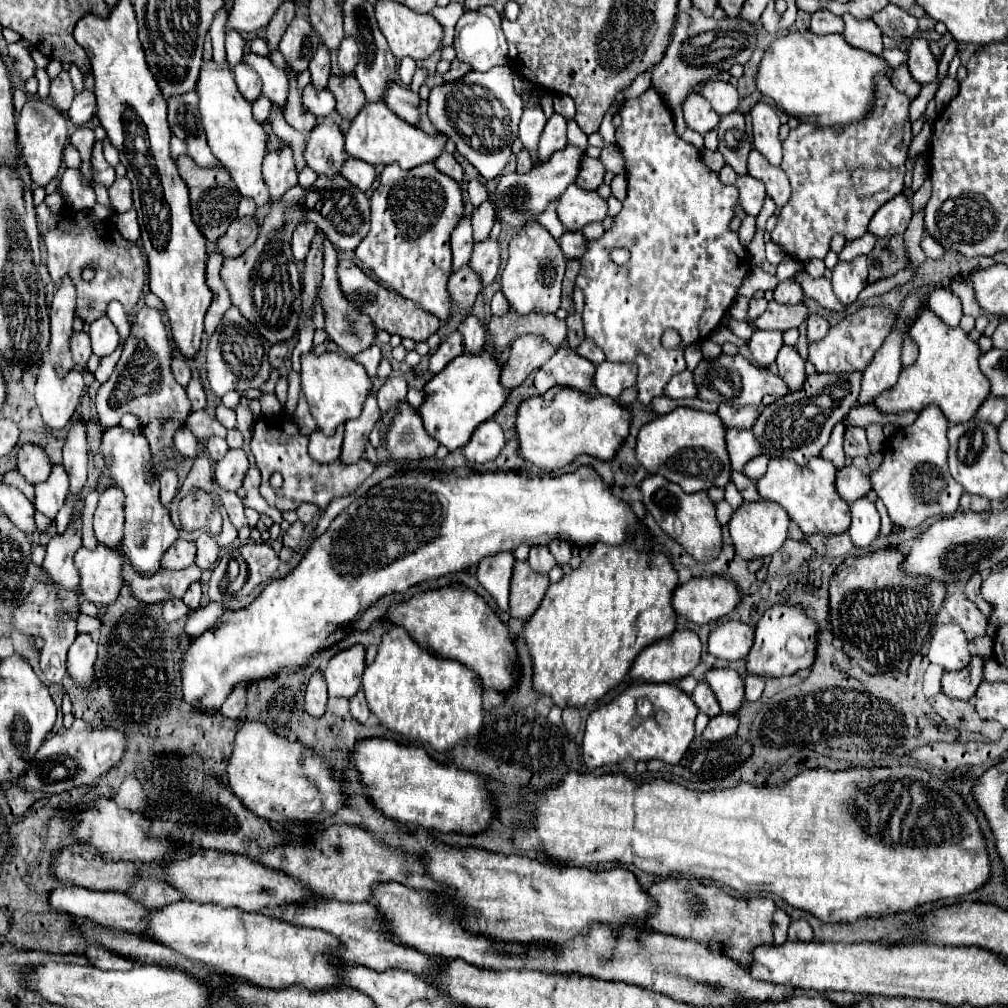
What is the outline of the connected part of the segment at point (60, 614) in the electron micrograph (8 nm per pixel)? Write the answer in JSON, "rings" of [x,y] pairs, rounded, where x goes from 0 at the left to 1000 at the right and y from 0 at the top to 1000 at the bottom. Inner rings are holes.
{"rings":[[[40,576],[38,580],[34,580],[34,586],[26,592],[26,596],[18,600],[14,606],[12,618],[20,628],[34,630],[34,632],[40,630],[44,634],[44,642],[40,646],[40,666],[52,678],[62,676],[65,670],[65,648],[77,630],[75,628],[77,600],[79,594],[75,592],[73,586],[54,582],[50,576]]]}

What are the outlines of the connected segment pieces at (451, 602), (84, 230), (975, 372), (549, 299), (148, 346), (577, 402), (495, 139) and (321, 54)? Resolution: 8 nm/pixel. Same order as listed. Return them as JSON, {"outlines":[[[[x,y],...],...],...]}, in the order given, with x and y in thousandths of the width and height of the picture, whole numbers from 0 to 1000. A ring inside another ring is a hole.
{"outlines":[[[[438,582],[438,584],[415,588],[403,598],[389,600],[389,604],[385,606],[385,616],[389,616],[391,620],[401,622],[407,628],[407,632],[417,642],[427,646],[429,650],[438,652],[438,654],[454,656],[454,658],[462,660],[464,664],[468,664],[478,674],[478,680],[482,684],[488,682],[494,688],[502,688],[502,684],[510,684],[510,676],[514,676],[510,636],[506,634],[504,622],[492,612],[492,608],[486,604],[486,600],[474,588],[470,588],[468,584],[462,584],[462,582]]],[[[46,201],[36,205],[38,219],[44,223],[44,263],[52,275],[54,287],[60,285],[63,275],[69,275],[75,285],[75,314],[83,320],[91,320],[97,314],[105,313],[109,299],[119,299],[125,307],[125,313],[131,313],[135,303],[143,297],[143,285],[147,279],[145,253],[137,241],[125,239],[117,227],[113,227],[109,217],[99,219],[91,207],[75,209],[63,205],[60,211],[52,211]],[[93,259],[95,275],[87,281],[81,279],[79,269],[85,261]]],[[[917,307],[911,313],[911,318],[907,318],[907,322],[903,324],[903,334],[911,340],[911,356],[903,364],[895,366],[893,376],[887,384],[869,394],[869,402],[879,410],[913,410],[921,402],[931,402],[944,422],[962,418],[982,392],[982,378],[970,364],[970,338],[956,330],[952,324],[940,324],[923,307]]],[[[530,221],[526,227],[518,227],[518,231],[512,231],[508,235],[504,249],[504,261],[498,269],[498,291],[504,297],[506,305],[516,313],[524,313],[528,309],[552,311],[556,305],[558,275],[562,267],[562,255],[554,239],[548,237],[536,221]]],[[[139,305],[113,370],[103,382],[99,382],[95,390],[95,410],[101,428],[115,424],[125,410],[135,412],[139,416],[141,430],[149,439],[151,453],[159,449],[171,449],[173,457],[181,457],[183,453],[173,443],[173,430],[183,424],[187,412],[190,410],[190,402],[185,394],[185,386],[177,382],[171,372],[169,354],[171,338],[167,334],[165,322],[161,320],[161,313],[155,307]]],[[[546,386],[546,390],[526,394],[516,402],[512,418],[516,451],[538,465],[556,465],[573,451],[607,457],[623,434],[625,420],[623,404],[605,394],[581,394],[581,390],[569,390],[569,386]]],[[[500,64],[486,70],[466,70],[450,82],[429,88],[425,96],[425,118],[433,128],[444,134],[458,156],[462,156],[480,178],[492,178],[508,154],[508,142],[514,136],[518,116],[518,98],[510,88],[510,70]]],[[[317,43],[315,47],[315,53],[312,55],[312,59],[308,61],[308,72],[310,72],[310,84],[313,88],[321,88],[323,86],[323,80],[327,76],[327,51]]]]}

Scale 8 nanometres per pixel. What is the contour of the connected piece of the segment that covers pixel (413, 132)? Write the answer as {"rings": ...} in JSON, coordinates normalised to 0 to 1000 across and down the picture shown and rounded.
{"rings":[[[381,100],[375,102],[363,102],[357,112],[349,118],[345,130],[343,130],[343,152],[347,156],[359,158],[363,162],[375,164],[387,164],[387,162],[395,162],[401,170],[415,166],[419,162],[427,162],[431,160],[438,150],[440,150],[440,134],[435,136],[427,136],[423,134],[419,128],[405,124],[403,120],[399,120],[397,116],[393,116]]]}

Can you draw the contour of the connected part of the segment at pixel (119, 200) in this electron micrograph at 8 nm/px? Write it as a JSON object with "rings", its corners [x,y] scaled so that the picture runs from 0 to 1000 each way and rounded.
{"rings":[[[117,176],[107,188],[107,193],[109,193],[109,201],[113,209],[123,211],[131,207],[131,186],[127,176]]]}

